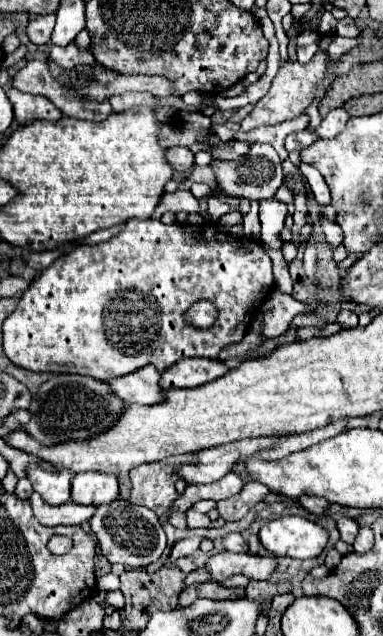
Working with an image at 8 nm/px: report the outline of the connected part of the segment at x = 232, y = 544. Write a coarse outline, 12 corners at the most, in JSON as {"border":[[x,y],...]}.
{"border":[[237,532],[223,538],[231,552],[249,552],[245,538]]}

